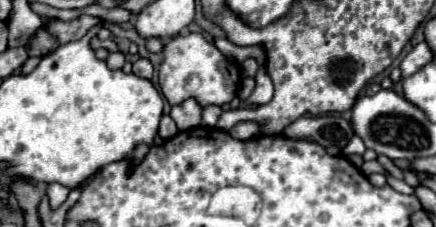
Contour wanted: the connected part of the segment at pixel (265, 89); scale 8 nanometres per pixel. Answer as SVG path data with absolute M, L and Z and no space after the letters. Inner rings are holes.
M259 67L255 81L257 81L257 87L255 87L255 91L251 93L251 97L247 99L247 103L251 103L251 105L269 103L271 97L273 97L273 83L271 83L271 79L269 79L265 67Z

